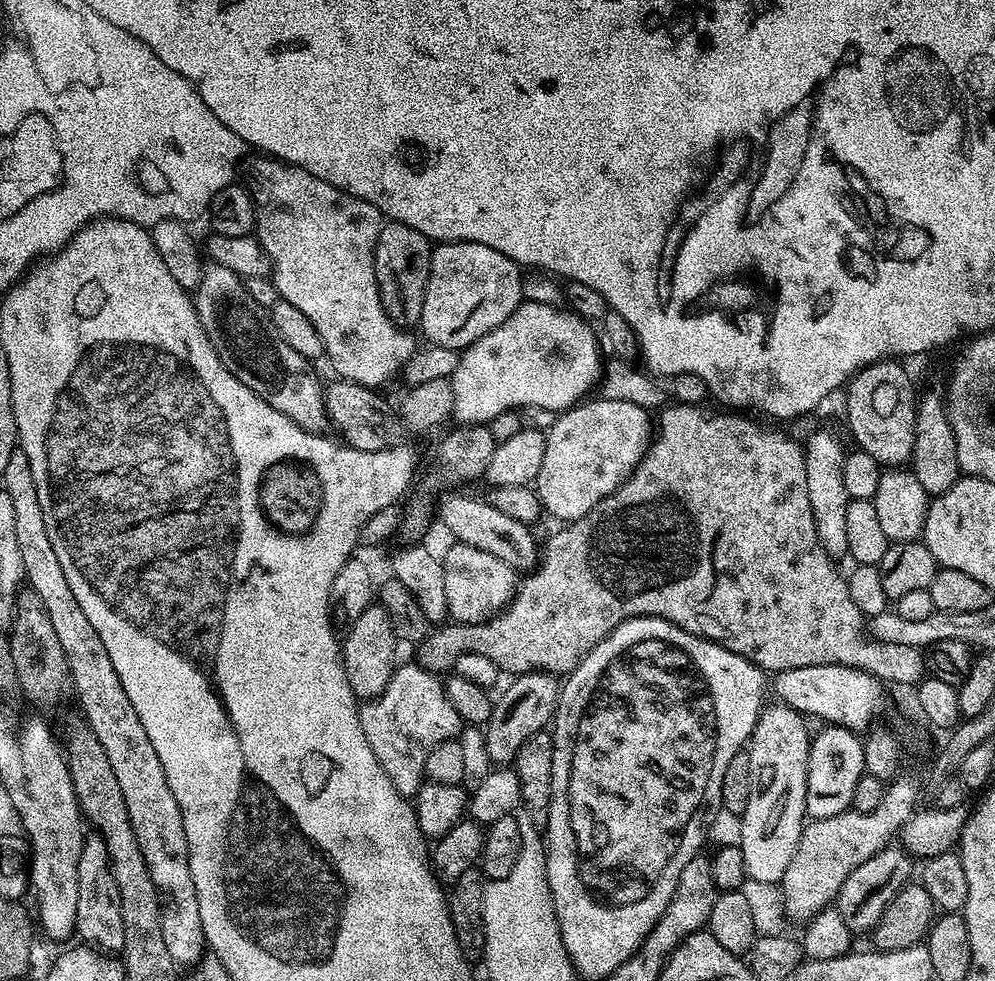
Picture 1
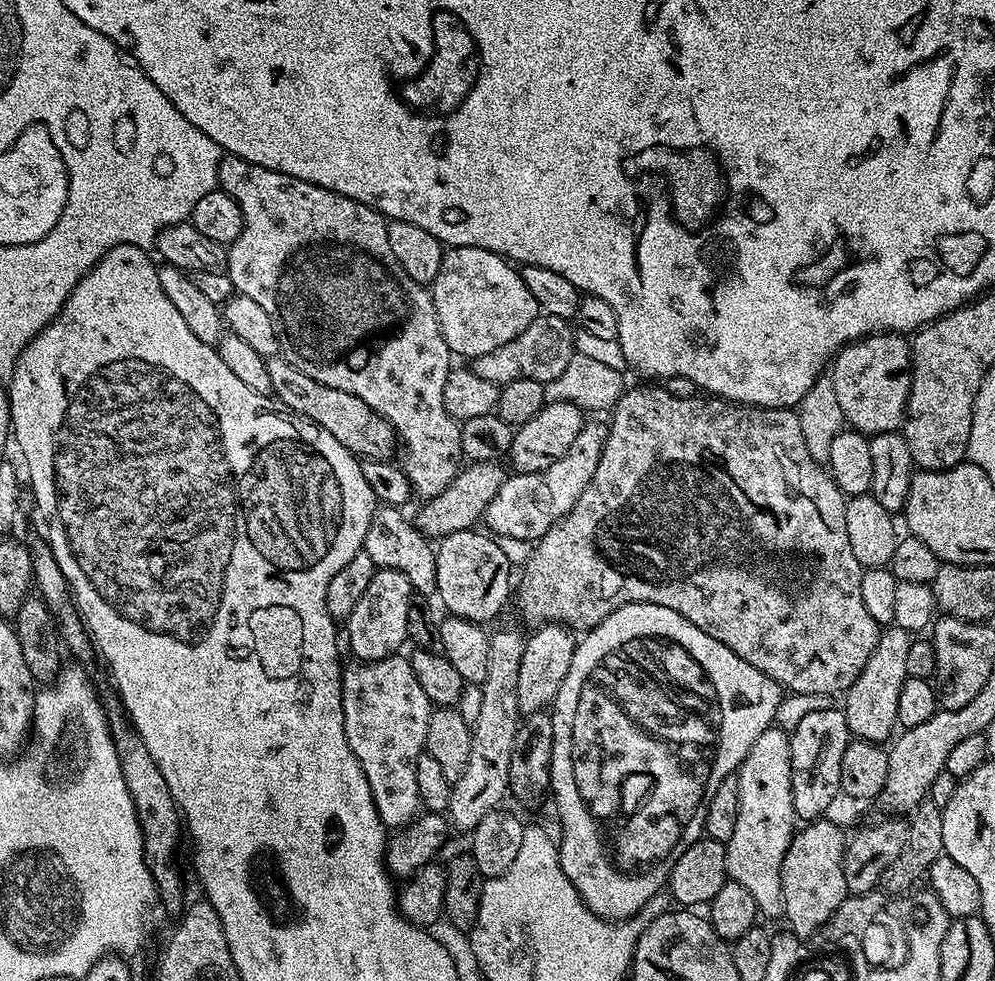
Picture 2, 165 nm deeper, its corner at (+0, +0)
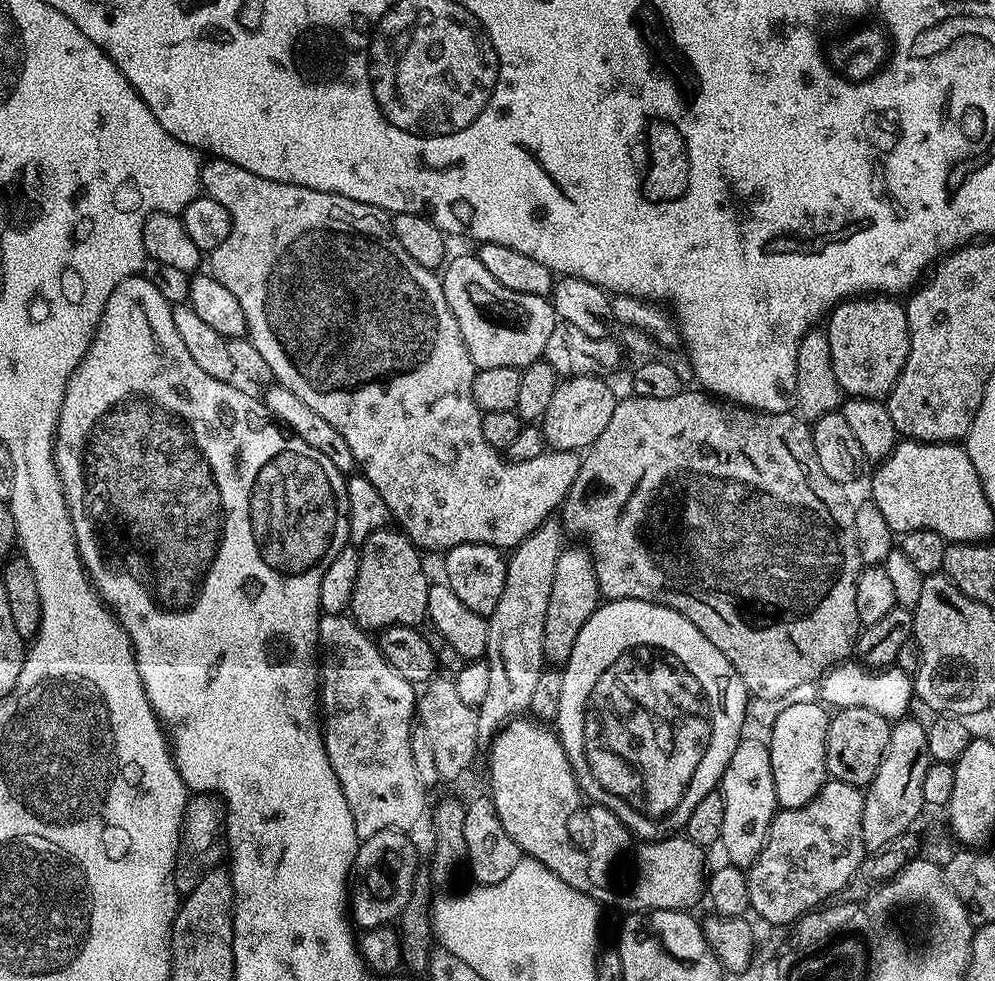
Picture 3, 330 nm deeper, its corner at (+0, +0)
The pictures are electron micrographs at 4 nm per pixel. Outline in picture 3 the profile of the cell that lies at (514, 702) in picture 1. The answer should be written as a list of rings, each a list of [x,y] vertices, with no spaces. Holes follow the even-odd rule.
[[[565,547],[556,559],[554,570],[554,586],[550,586],[550,606],[546,606],[546,630],[542,638],[544,659],[549,665],[563,666],[568,663],[570,650],[574,650],[574,642],[578,638],[578,630],[586,626],[586,622],[602,603],[598,578],[594,570],[592,553],[587,547]]]

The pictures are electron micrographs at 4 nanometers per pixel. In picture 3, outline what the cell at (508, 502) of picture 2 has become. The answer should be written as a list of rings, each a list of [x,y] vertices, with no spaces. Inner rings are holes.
[[[208,158],[201,163],[200,186],[203,195],[226,206],[226,214],[230,214],[232,229],[230,234],[226,234],[226,242],[222,242],[222,246],[210,253],[210,274],[215,280],[222,282],[222,286],[226,286],[226,290],[230,290],[234,298],[238,298],[248,327],[247,339],[251,340],[254,350],[262,354],[266,366],[270,366],[273,381],[290,390],[290,394],[298,394],[298,398],[306,402],[310,410],[326,418],[326,422],[330,422],[330,426],[334,426],[334,430],[342,434],[346,446],[350,448],[350,454],[354,454],[357,469],[364,474],[371,473],[374,490],[382,494],[382,502],[388,507],[389,517],[393,521],[397,520],[395,523],[399,531],[417,549],[425,553],[443,554],[454,546],[488,544],[492,548],[511,550],[518,547],[527,536],[534,534],[534,530],[538,530],[538,526],[542,526],[555,513],[552,512],[555,508],[557,511],[563,505],[570,486],[574,486],[574,478],[578,478],[580,473],[581,453],[546,450],[538,458],[530,458],[530,462],[506,462],[497,449],[478,438],[478,433],[482,430],[482,413],[472,397],[478,369],[466,350],[462,330],[446,302],[441,277],[431,268],[418,266],[418,262],[414,262],[414,258],[410,258],[410,254],[402,250],[398,238],[394,238],[392,233],[389,217],[383,210],[354,202],[333,192],[319,192],[306,186],[258,178],[258,174],[250,174],[250,170],[242,170],[242,166],[234,166],[234,162],[219,158]],[[376,466],[379,468],[372,473],[370,470]]]

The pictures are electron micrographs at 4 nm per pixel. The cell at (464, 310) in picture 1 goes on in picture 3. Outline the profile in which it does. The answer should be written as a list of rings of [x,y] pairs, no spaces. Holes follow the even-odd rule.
[[[475,254],[454,256],[447,261],[442,272],[444,293],[462,330],[466,350],[477,369],[510,366],[522,370],[541,359],[546,350],[546,341],[550,334],[554,334],[554,326],[558,322],[551,299],[506,290],[506,286],[500,285],[486,271],[486,266],[478,262]]]

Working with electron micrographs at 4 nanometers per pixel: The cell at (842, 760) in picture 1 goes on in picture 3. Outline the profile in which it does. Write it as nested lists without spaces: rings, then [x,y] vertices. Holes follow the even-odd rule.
[[[810,699],[786,706],[770,725],[766,743],[770,754],[770,770],[774,774],[774,794],[780,808],[806,806],[806,802],[810,802],[829,779],[826,766],[826,730],[829,719],[829,709],[823,703]]]

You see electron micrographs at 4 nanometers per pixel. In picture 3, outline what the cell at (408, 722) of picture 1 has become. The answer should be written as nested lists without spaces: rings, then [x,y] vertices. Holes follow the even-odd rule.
[[[321,615],[318,626],[318,700],[322,705],[324,745],[342,794],[346,794],[346,806],[350,806],[350,814],[354,814],[356,835],[361,838],[382,834],[382,830],[412,830],[424,812],[426,796],[422,782],[418,782],[418,770],[414,770],[414,754],[410,754],[410,738],[417,719],[417,689],[406,682],[386,658],[382,658],[379,643],[368,636],[371,635],[351,615]]]

